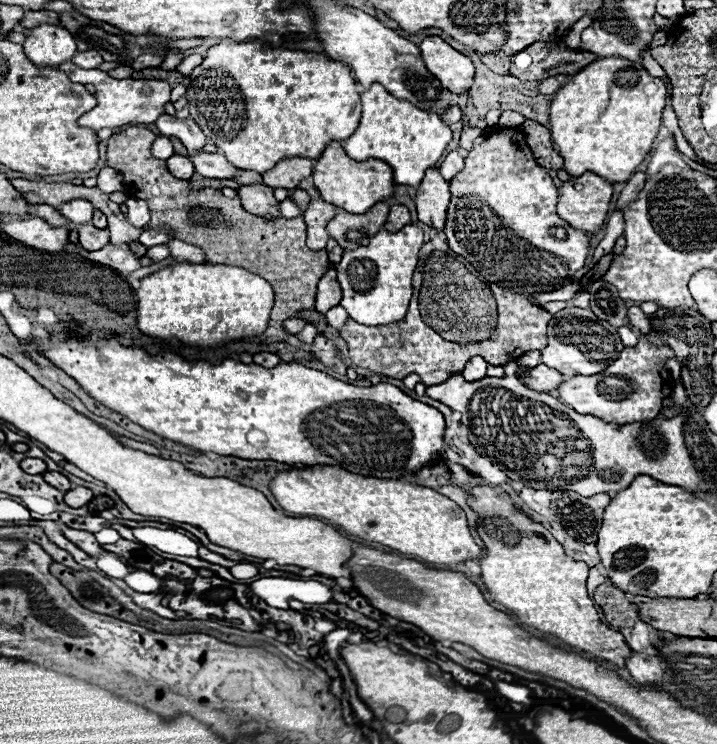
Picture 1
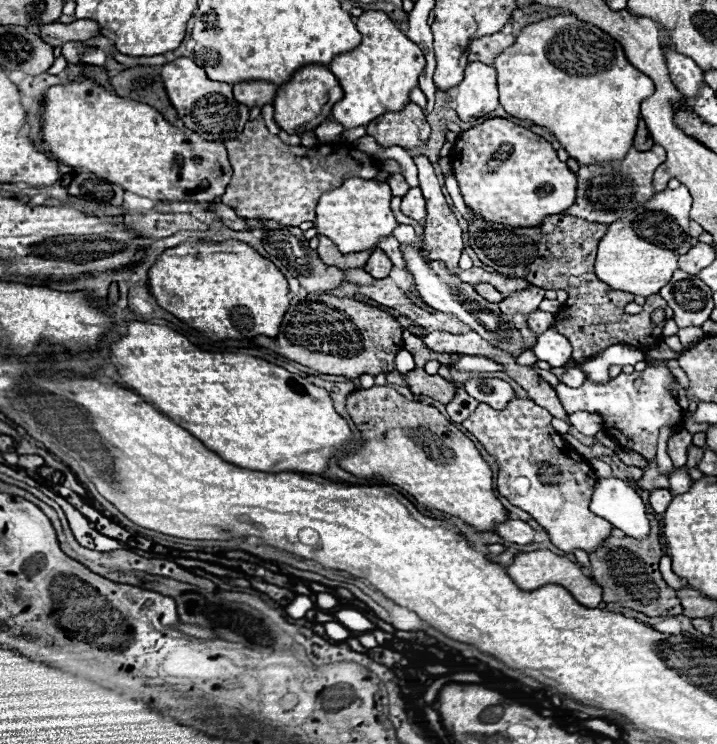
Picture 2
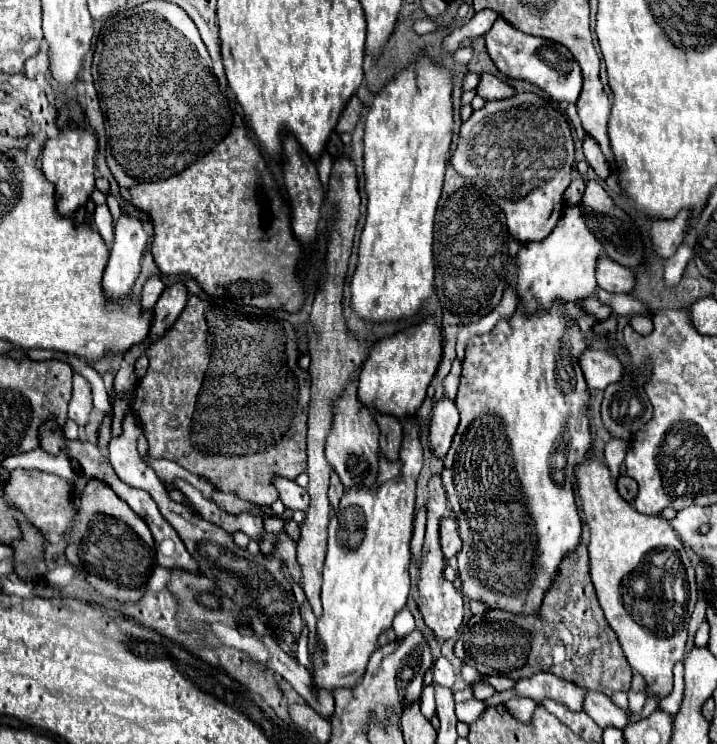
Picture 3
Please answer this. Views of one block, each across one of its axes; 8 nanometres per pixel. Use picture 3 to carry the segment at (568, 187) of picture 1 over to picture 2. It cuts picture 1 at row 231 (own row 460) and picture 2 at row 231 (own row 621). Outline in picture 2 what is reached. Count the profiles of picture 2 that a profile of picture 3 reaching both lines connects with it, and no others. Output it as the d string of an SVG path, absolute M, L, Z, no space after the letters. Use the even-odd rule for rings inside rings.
M686 186L676 190L666 188L656 192L652 200L644 202L644 206L632 210L632 214L626 214L626 218L612 222L598 244L594 266L598 280L614 290L630 292L636 296L658 294L660 288L666 286L672 274L678 270L678 258L692 248L692 236L688 234L690 206L692 198Z

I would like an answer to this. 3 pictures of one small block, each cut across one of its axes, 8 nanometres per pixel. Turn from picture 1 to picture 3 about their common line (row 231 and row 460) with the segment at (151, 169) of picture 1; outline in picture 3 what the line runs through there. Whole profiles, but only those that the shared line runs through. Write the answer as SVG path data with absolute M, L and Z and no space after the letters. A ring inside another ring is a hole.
M190 296L186 302L186 308L182 310L176 324L164 334L164 338L160 338L158 342L154 342L148 348L148 352L146 352L150 358L148 372L144 378L138 380L136 390L132 394L132 402L130 402L132 410L138 416L140 424L142 424L142 434L148 440L146 456L172 460L172 462L180 464L182 468L186 468L188 472L210 480L214 484L214 488L218 488L220 492L234 494L246 502L258 504L258 506L270 506L278 498L276 488L270 484L272 474L280 474L280 476L294 480L300 472L306 470L306 416L308 416L308 404L310 404L310 374L308 374L308 370L302 370L298 364L298 358L300 358L298 338L296 338L294 328L288 318L290 318L290 314L284 310L260 310L260 308L252 308L252 306L218 308L218 306L212 306L210 302Z

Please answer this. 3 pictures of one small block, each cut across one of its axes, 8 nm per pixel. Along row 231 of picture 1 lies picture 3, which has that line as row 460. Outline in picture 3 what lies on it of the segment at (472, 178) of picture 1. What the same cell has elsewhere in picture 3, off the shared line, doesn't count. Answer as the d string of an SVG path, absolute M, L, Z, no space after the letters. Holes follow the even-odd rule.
M570 304L568 308L554 306L550 312L538 312L534 316L524 316L520 308L516 308L510 320L498 322L498 326L490 334L476 336L466 346L466 358L462 360L462 378L460 378L458 396L456 396L460 426L454 436L448 458L444 458L442 482L448 494L452 512L456 514L458 532L462 538L462 548L456 554L460 592L470 600L478 600L486 604L488 610L506 610L520 616L538 614L544 600L544 592L548 592L548 588L552 586L552 580L556 580L556 568L560 568L560 560L564 560L564 556L568 556L568 552L574 552L580 544L582 522L580 522L576 500L574 500L574 466L586 456L586 450L590 446L590 428L588 428L588 416L586 416L586 404L588 404L590 392L586 388L582 370L578 366L578 356L586 350L588 342L592 340L590 330L594 322L596 318L584 314L578 304Z

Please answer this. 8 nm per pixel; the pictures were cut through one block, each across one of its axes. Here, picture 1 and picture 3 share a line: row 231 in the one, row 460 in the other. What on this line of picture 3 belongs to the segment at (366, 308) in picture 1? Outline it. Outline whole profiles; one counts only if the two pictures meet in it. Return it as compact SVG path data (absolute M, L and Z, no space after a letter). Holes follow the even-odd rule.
M416 426L410 432L404 432L404 444L400 450L400 460L396 464L380 458L378 484L374 488L352 488L344 492L340 500L338 514L334 512L330 520L328 534L328 554L324 562L324 584L322 584L322 618L316 624L316 642L310 654L314 670L312 690L336 690L336 688L356 688L360 684L366 664L372 652L378 648L378 638L392 628L394 616L406 606L410 590L410 538L412 538L412 520L414 520L414 490L416 478L422 468L422 448L416 438Z

